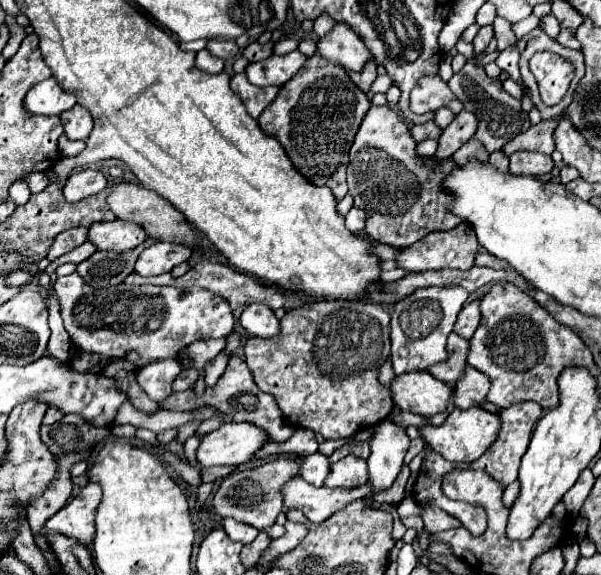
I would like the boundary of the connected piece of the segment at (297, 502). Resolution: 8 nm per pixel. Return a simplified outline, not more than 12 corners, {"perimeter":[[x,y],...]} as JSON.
{"perimeter":[[295,476],[281,488],[287,508],[323,522],[349,502],[357,490],[315,488]]}

